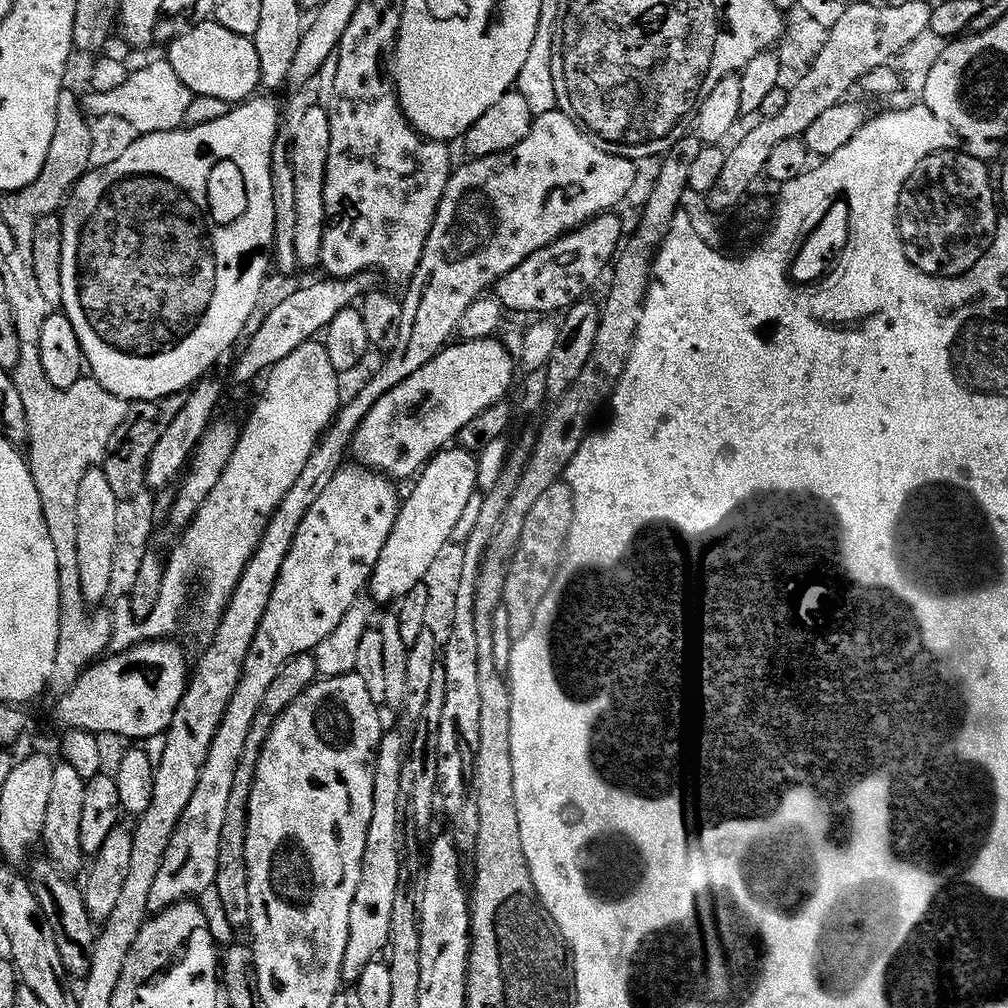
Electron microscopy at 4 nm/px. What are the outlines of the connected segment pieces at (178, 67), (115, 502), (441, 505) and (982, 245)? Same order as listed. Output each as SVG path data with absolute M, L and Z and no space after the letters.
M200 22L181 32L167 45L166 59L174 66L174 74L182 78L193 97L218 98L230 106L239 106L253 99L260 88L258 50L251 36L234 34L215 22Z
M103 467L91 468L78 486L78 578L82 584L85 605L88 606L100 606L103 605L100 603L108 600L120 504L121 500L114 494Z
M459 446L441 450L424 465L422 471L415 477L411 485L412 493L400 505L400 513L394 522L394 530L382 550L382 558L378 558L376 569L372 571L370 593L380 604L392 604L404 599L414 586L424 583L426 572L433 565L434 558L441 551L442 546L452 542L452 536L461 527L464 515L472 504L472 495L476 492L476 460L473 453L464 451Z
M960 150L945 151L926 158L910 174L900 195L898 227L904 253L919 272L928 276L964 275L984 257L998 227L997 193L986 164Z

